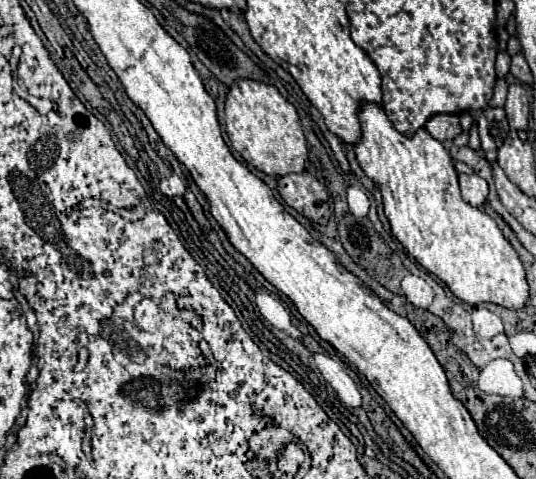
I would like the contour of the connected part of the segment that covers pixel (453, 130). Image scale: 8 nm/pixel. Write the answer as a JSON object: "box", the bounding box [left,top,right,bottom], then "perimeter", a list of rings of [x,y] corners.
{"box":[426,115,462,141],"perimeter":[[[434,115],[426,123],[426,131],[438,141],[452,141],[462,133],[462,127],[456,115]]]}

